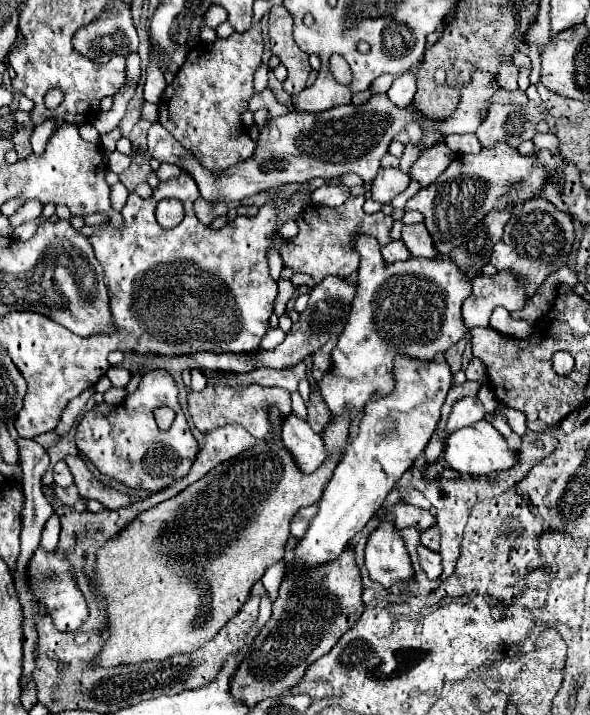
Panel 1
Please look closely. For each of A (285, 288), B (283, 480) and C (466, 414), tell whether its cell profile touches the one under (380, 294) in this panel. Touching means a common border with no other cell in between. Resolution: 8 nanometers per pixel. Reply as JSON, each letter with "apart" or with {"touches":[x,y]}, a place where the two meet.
{"A":"apart","B":{"touches":[349,420]},"C":"apart"}

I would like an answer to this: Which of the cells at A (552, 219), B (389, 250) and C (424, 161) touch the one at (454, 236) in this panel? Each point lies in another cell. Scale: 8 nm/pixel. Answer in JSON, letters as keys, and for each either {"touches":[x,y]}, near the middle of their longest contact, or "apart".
{"A":{"touches":[527,200]},"B":"apart","C":{"touches":[441,174]}}

